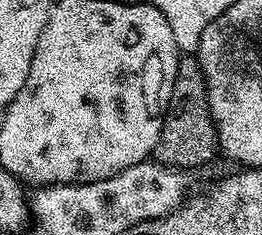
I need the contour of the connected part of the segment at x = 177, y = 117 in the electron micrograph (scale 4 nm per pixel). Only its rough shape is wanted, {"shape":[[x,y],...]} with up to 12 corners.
{"shape":[[180,55],[153,156],[176,170],[217,156],[205,78]]}

